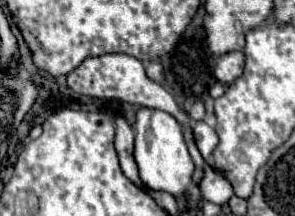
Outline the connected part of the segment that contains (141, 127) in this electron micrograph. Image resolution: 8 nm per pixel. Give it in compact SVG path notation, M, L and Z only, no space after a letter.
M141 107L135 115L135 163L139 167L139 177L141 181L153 189L153 191L167 191L173 193L175 197L185 195L195 165L193 159L187 151L185 139L183 139L183 127L181 123L165 111L159 109L147 109Z

